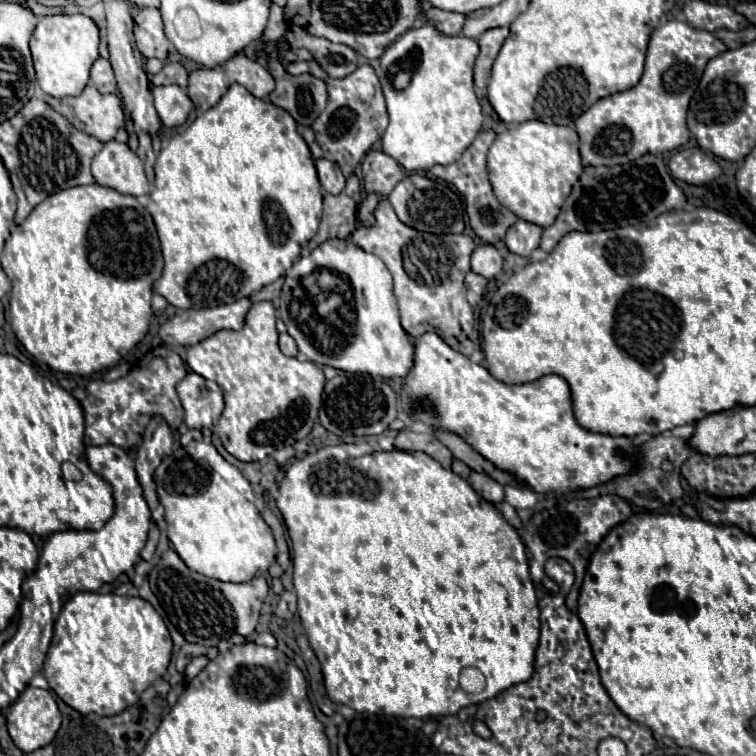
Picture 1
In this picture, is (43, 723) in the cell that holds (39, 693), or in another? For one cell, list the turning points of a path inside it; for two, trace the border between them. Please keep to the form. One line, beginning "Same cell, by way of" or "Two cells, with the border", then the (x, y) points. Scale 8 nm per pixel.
Same cell, by way of (52, 704), (50, 713)

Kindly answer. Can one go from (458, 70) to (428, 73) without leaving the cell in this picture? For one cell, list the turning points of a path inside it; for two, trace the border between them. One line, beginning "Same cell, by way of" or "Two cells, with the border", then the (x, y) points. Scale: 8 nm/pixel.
Same cell, by way of (447, 76)

